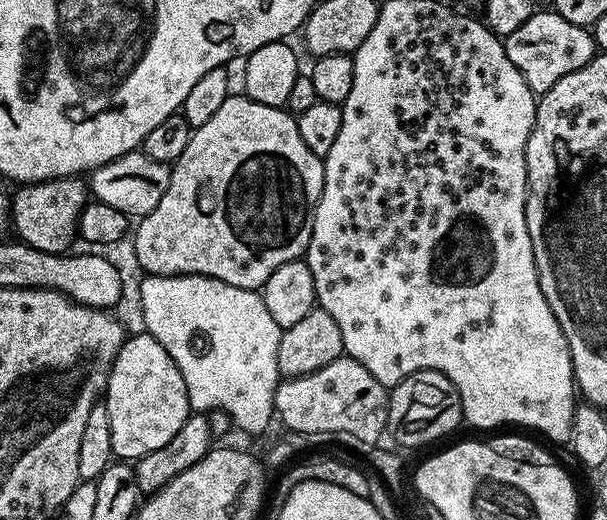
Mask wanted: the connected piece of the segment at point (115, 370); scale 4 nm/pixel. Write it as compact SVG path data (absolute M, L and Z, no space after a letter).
M147 332L126 336L109 372L109 382L103 394L103 402L111 421L113 457L117 459L146 457L151 451L167 447L167 443L171 443L171 439L179 435L183 423L191 415L187 399L187 383L183 383L183 375L179 375L175 359L167 355L159 339L155 339Z

